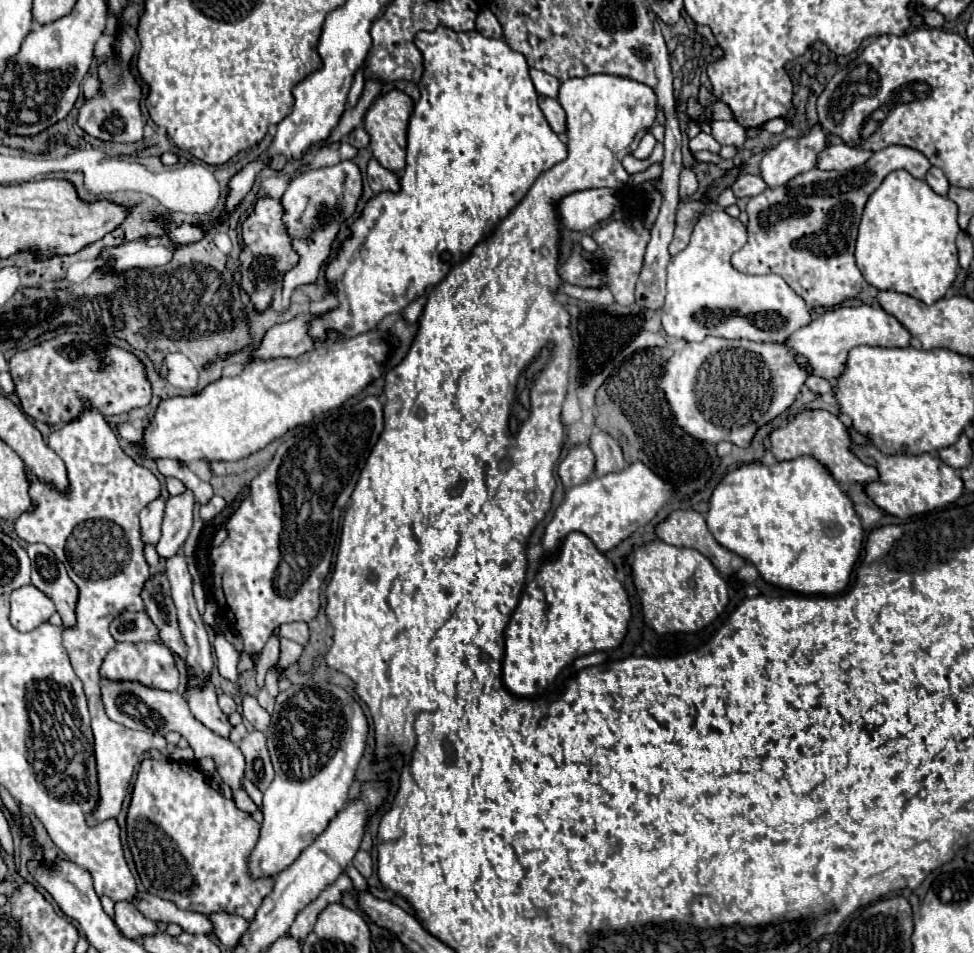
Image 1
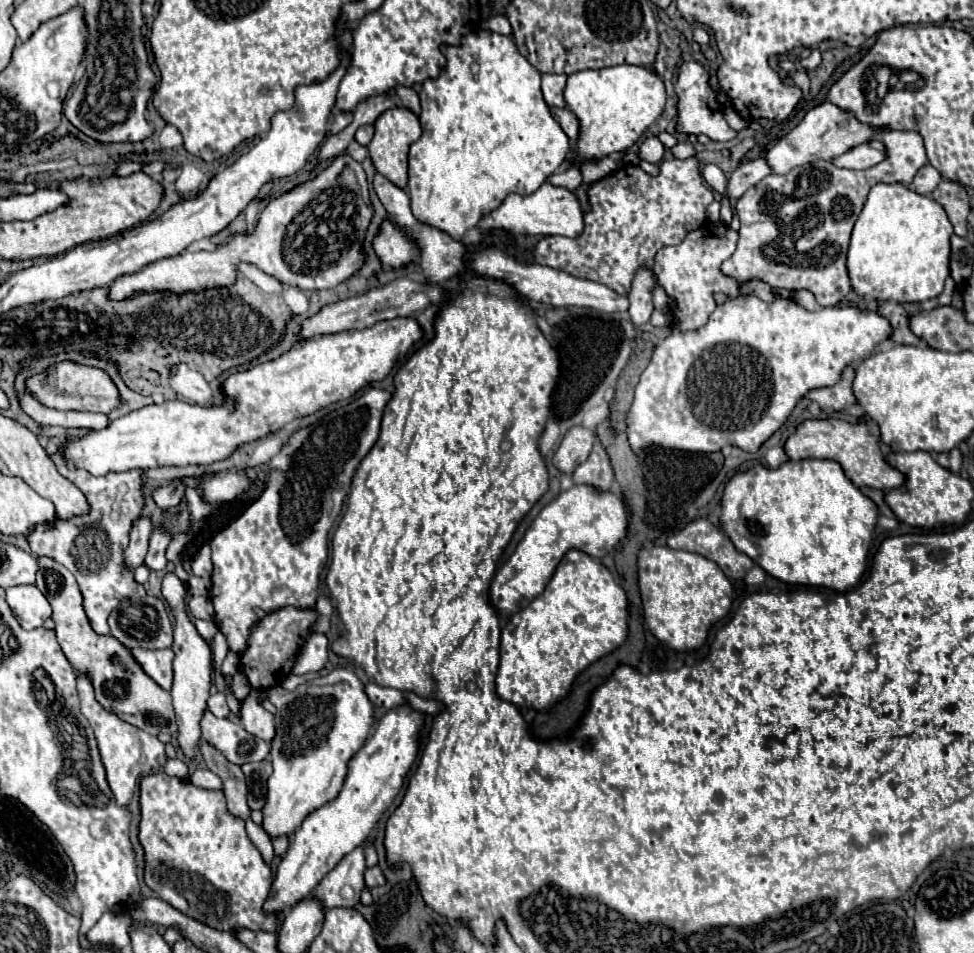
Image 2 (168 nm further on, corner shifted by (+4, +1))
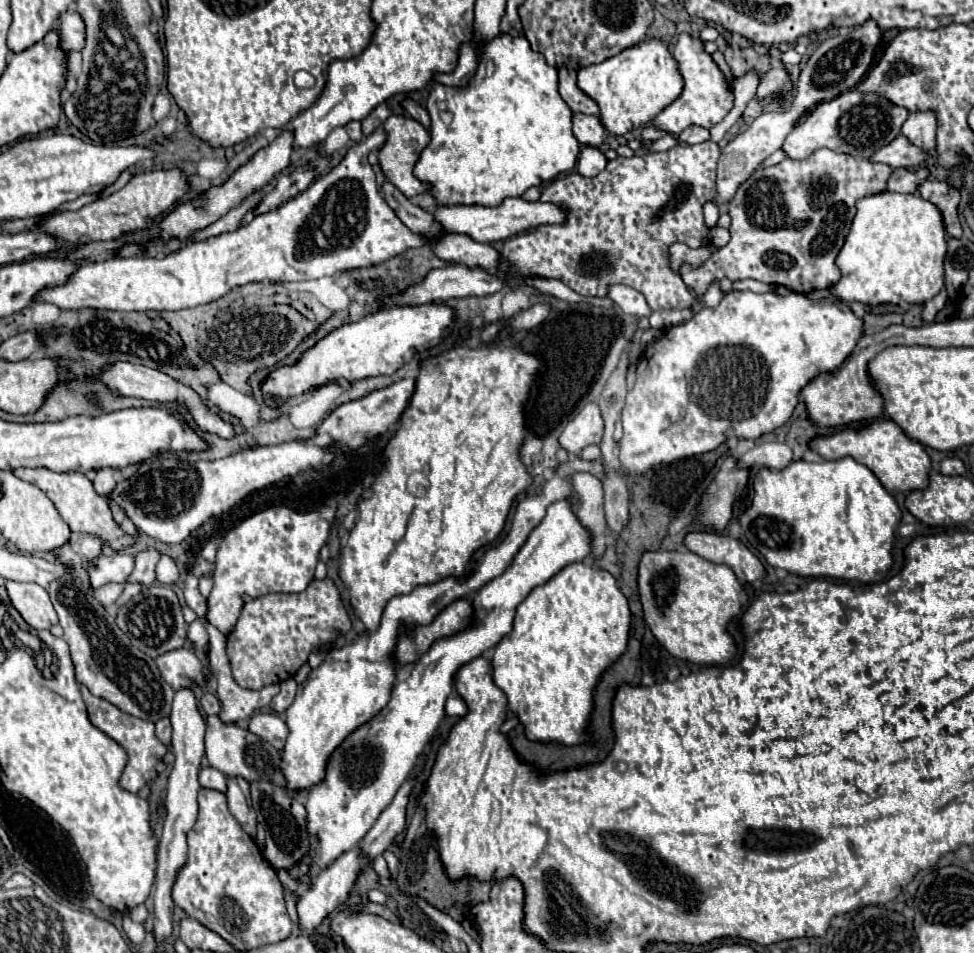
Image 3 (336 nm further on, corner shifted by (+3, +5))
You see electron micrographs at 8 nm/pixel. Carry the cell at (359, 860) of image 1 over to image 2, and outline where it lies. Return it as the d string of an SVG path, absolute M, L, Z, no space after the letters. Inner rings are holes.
M373 867L373 869L367 869L365 871L365 883L367 887L377 887L377 885L385 885L385 875L379 867Z

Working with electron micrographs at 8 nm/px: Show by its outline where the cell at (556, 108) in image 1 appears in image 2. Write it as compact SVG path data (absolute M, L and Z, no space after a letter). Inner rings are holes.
M553 107L551 113L555 115L557 123L563 127L563 131L567 133L567 137L571 141L575 141L579 137L579 119L575 113L571 113L569 109L559 109L559 107Z

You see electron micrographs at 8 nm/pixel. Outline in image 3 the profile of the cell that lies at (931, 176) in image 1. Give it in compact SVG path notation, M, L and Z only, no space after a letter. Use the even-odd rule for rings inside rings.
M920 165L920 167L902 167L902 169L894 169L894 173L888 179L888 187L886 191L896 191L896 193L918 193L920 183L924 183L928 179L930 171L928 167Z

